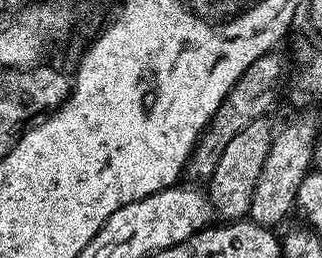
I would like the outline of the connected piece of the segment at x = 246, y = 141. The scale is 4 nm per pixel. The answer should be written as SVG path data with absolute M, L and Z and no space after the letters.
M269 118L252 121L252 125L246 126L224 149L220 161L208 181L208 198L210 206L215 212L222 214L221 218L226 221L237 221L247 218L250 214L252 197L256 189L256 181L260 181L260 169L268 157L270 140L274 138L275 128L270 128Z

